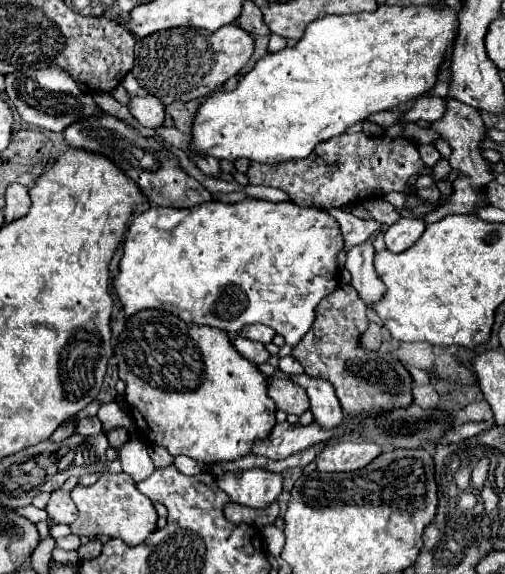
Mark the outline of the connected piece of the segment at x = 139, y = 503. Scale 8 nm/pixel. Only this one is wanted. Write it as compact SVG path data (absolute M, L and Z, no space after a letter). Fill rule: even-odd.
M103 473L97 483L89 487L75 487L71 491L71 499L79 509L77 521L71 523L71 533L79 537L111 537L121 539L127 545L135 547L143 543L157 529L157 511L143 493L135 487L135 481L127 473Z

